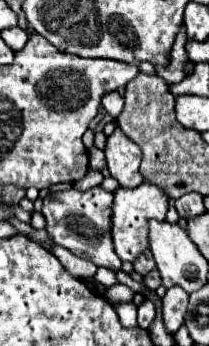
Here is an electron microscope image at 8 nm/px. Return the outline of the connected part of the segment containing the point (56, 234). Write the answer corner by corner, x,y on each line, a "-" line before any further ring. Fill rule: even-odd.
92,187
88,191
56,191
44,197
42,215
46,217
46,231
54,239
54,243
70,249
74,255
94,261
98,267
120,269
122,261
114,253
112,237
110,237
110,205
112,193
102,187

